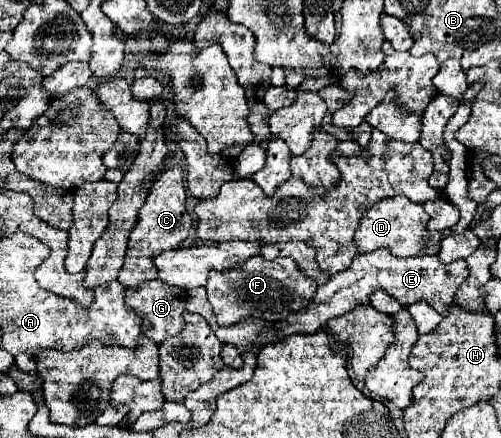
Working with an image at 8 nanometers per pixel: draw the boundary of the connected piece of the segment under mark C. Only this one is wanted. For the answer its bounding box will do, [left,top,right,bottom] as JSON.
[117,164,193,288]

